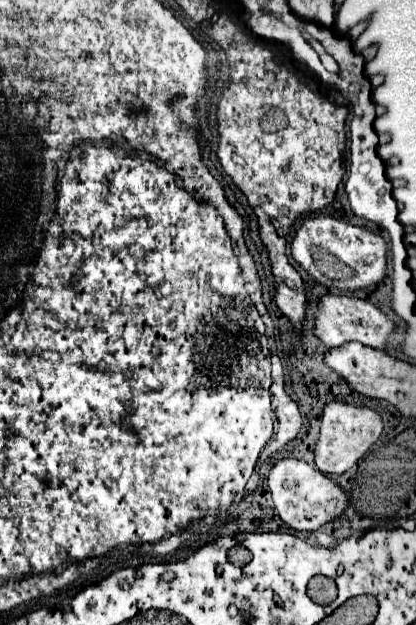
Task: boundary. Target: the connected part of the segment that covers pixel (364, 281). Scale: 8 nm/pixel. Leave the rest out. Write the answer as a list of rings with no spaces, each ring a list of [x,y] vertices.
[[[334,217],[306,219],[292,241],[292,257],[322,285],[344,293],[372,287],[386,277],[386,241],[364,227]]]

